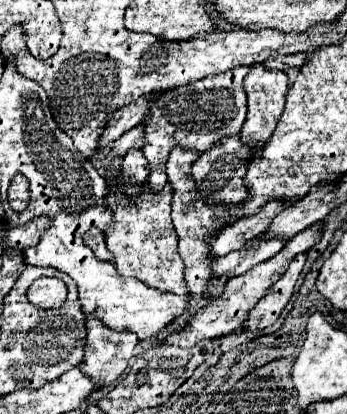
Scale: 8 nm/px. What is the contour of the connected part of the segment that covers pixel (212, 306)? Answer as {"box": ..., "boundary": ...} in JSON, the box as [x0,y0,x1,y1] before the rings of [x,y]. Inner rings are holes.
{"box":[167,223,323,347],"boundary":[[[315,223],[315,225],[307,227],[305,231],[297,233],[293,239],[289,239],[287,245],[285,245],[275,257],[271,257],[269,261],[255,265],[253,269],[249,269],[247,273],[243,273],[243,275],[239,275],[239,277],[233,277],[233,279],[229,281],[227,289],[225,289],[225,295],[213,299],[205,309],[201,309],[201,311],[191,319],[191,323],[189,323],[183,331],[169,335],[169,337],[167,337],[167,345],[193,347],[193,345],[197,345],[197,343],[203,341],[203,339],[215,339],[215,337],[231,335],[231,333],[245,321],[249,309],[253,309],[253,305],[267,293],[267,289],[285,273],[285,269],[289,267],[291,259],[293,259],[297,253],[307,253],[313,245],[317,245],[319,239],[321,239],[321,233],[323,233],[323,223]]]}

